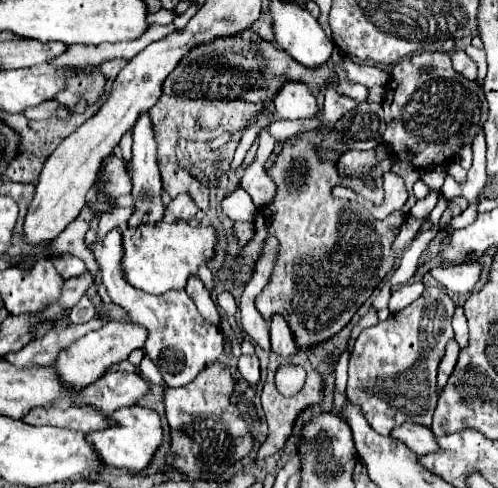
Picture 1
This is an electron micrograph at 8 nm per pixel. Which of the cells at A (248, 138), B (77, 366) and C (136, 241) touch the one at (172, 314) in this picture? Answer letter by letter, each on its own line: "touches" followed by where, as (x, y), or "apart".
A: apart
B: touches (140, 324)
C: touches (130, 282)

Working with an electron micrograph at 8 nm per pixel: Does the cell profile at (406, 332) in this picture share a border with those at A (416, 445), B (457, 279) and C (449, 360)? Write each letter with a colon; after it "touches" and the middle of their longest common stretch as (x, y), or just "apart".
A: touches (419, 423)
B: touches (448, 292)
C: touches (439, 363)

